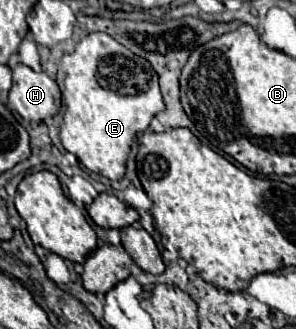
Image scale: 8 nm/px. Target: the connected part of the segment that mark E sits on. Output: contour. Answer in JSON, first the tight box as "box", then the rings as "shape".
{"box":[60,33,164,181],"shape":[[[106,33],[86,35],[76,45],[74,53],[62,57],[60,69],[64,69],[62,99],[66,103],[64,123],[60,127],[60,141],[62,141],[64,149],[68,153],[76,155],[78,161],[88,171],[100,173],[112,181],[122,179],[124,171],[126,171],[126,159],[128,159],[128,153],[130,153],[130,147],[132,147],[136,135],[142,133],[144,129],[148,129],[152,117],[164,109],[156,71],[152,69],[152,65],[146,59],[130,53],[130,49],[126,49],[124,45],[114,41]]]}

